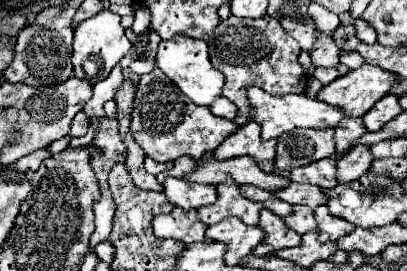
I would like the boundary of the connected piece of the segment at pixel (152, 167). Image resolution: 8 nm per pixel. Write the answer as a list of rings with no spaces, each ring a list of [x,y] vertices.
[[[145,158],[145,170],[149,172],[149,174],[153,174],[153,176],[157,176],[157,174],[161,174],[161,172],[167,172],[169,168],[173,166],[173,162],[155,162],[155,160],[151,160],[151,158]]]

